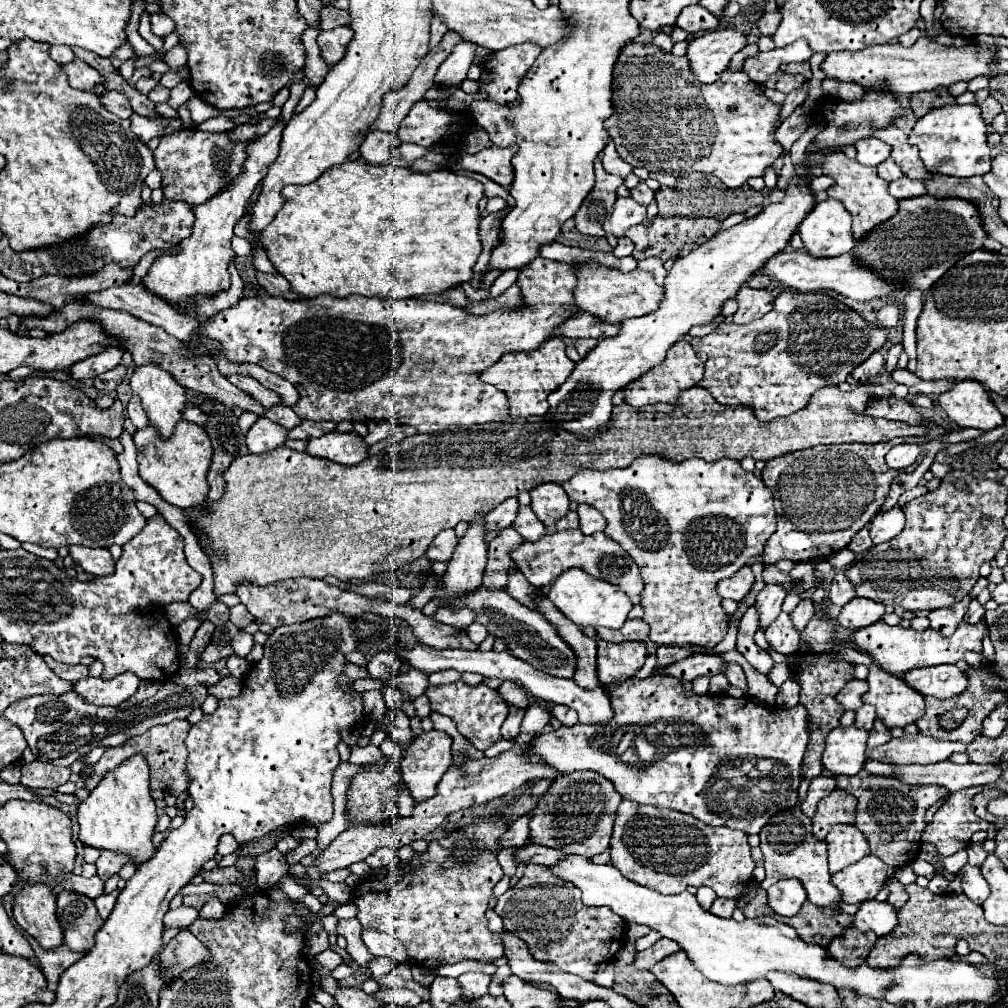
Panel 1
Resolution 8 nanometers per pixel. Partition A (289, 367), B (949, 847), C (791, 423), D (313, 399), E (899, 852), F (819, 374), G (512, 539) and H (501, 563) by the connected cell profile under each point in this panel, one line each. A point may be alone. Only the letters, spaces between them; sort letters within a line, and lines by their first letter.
A D
B
C
E
F
G H

